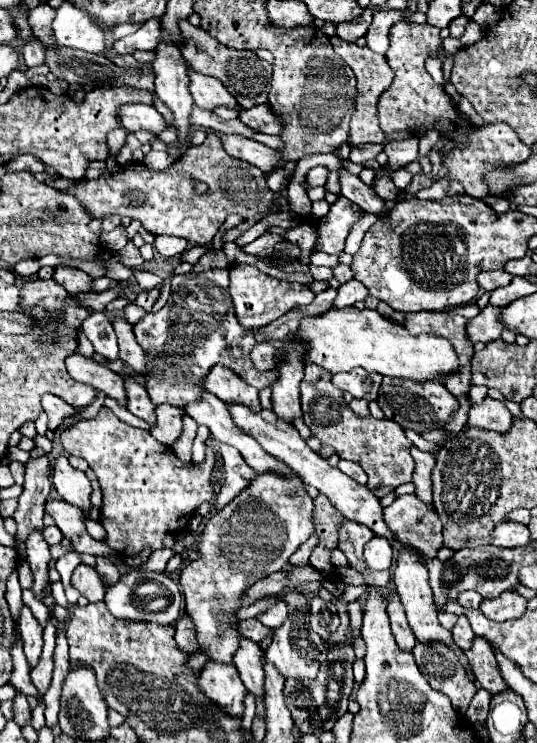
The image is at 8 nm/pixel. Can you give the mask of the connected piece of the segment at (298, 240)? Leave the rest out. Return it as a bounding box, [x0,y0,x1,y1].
[284,223,318,261]

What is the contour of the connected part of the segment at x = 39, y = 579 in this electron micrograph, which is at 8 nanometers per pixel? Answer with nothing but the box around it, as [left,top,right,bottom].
[24,529,52,597]

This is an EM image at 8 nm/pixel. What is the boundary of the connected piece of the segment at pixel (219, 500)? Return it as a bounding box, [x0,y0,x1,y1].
[216,443,254,509]

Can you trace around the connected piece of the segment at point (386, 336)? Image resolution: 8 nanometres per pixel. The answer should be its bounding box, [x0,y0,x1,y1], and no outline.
[294,307,458,381]

